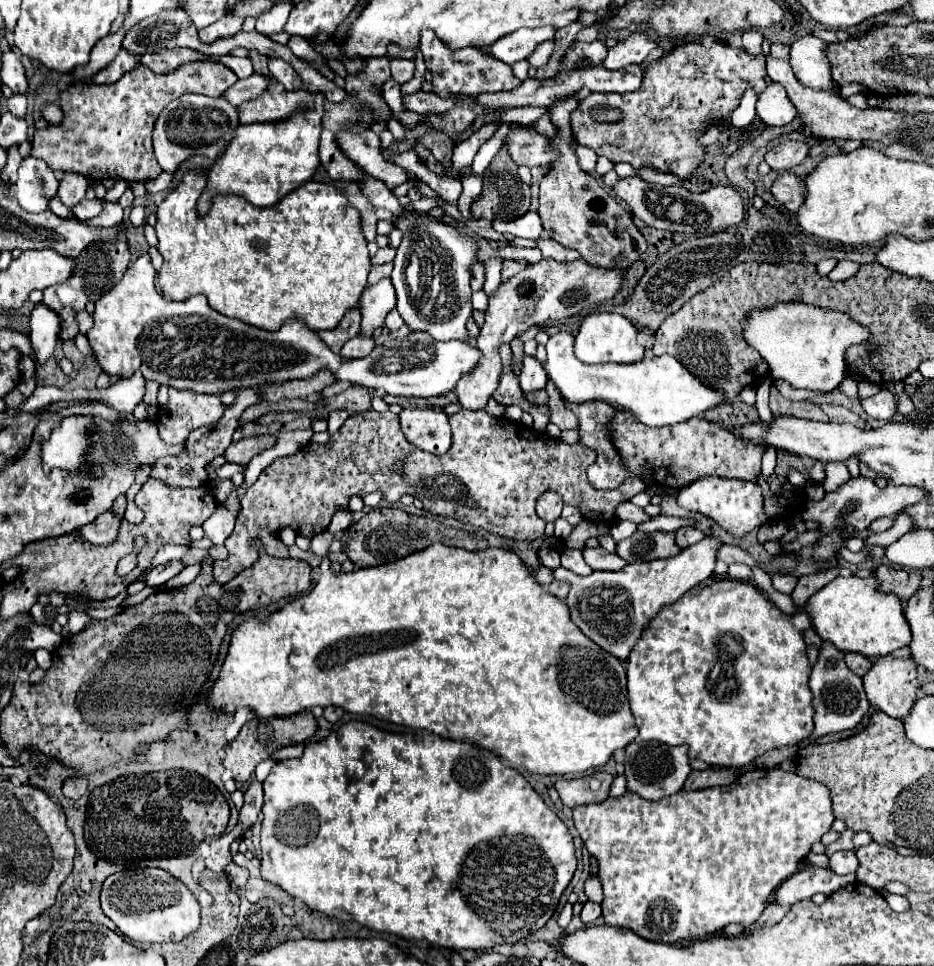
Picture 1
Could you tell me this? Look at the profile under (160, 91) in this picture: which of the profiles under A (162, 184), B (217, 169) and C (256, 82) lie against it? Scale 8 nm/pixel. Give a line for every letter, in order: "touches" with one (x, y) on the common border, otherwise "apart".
A: touches (153, 179)
B: apart
C: touches (230, 87)

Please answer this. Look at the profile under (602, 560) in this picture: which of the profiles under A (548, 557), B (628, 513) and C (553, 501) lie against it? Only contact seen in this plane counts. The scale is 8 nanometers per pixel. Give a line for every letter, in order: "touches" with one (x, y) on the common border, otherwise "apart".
A: apart
B: apart
C: apart

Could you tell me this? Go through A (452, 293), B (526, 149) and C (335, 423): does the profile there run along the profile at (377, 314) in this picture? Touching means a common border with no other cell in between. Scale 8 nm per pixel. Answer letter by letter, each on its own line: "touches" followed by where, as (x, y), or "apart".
A: touches (394, 291)
B: apart
C: apart

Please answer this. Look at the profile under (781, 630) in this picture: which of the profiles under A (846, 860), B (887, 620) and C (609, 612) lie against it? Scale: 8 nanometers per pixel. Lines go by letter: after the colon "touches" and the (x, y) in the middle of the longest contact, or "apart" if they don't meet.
A: apart
B: touches (810, 617)
C: touches (660, 609)

